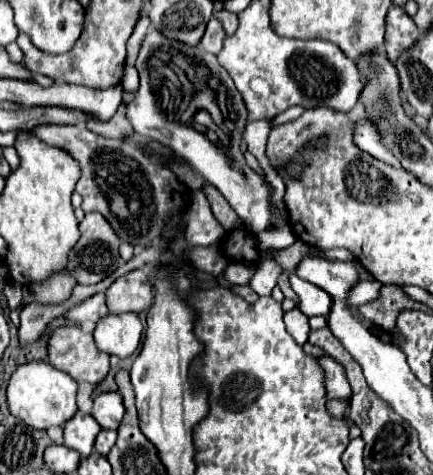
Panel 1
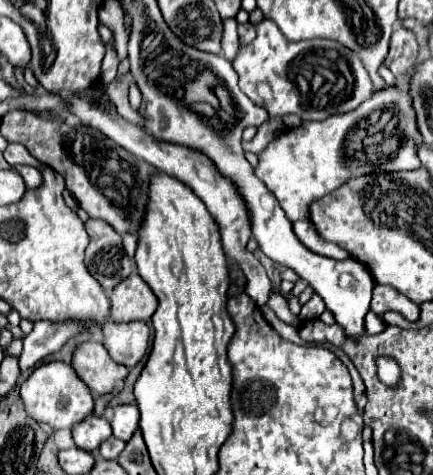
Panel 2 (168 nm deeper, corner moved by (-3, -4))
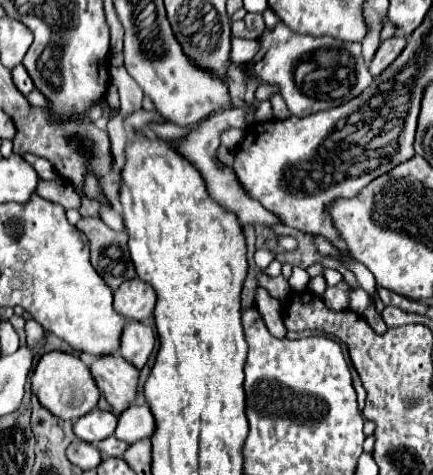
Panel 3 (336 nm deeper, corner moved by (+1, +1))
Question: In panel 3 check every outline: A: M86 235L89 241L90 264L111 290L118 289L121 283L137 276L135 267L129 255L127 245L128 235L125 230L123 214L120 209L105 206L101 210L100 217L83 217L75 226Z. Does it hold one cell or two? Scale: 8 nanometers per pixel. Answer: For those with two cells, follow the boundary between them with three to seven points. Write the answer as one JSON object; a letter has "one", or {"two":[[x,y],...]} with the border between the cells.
{"A":{"two":[[99,217],[113,229],[125,231]]}}

